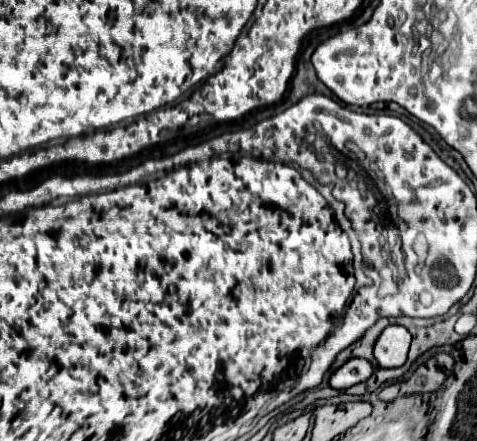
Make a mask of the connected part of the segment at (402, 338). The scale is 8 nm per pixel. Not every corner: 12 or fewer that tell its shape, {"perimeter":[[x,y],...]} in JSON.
{"perimeter":[[389,325],[375,341],[379,367],[401,367],[411,333]]}

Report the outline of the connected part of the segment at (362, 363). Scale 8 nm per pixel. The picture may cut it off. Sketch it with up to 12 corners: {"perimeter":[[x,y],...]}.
{"perimeter":[[365,359],[345,361],[331,377],[333,389],[347,389],[369,379],[373,367]]}

